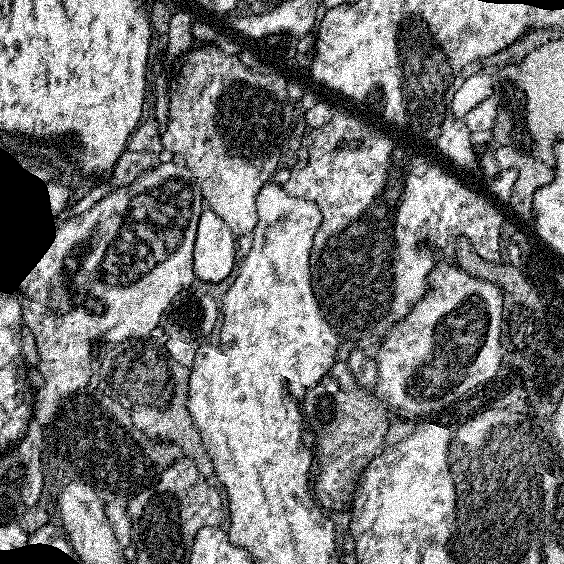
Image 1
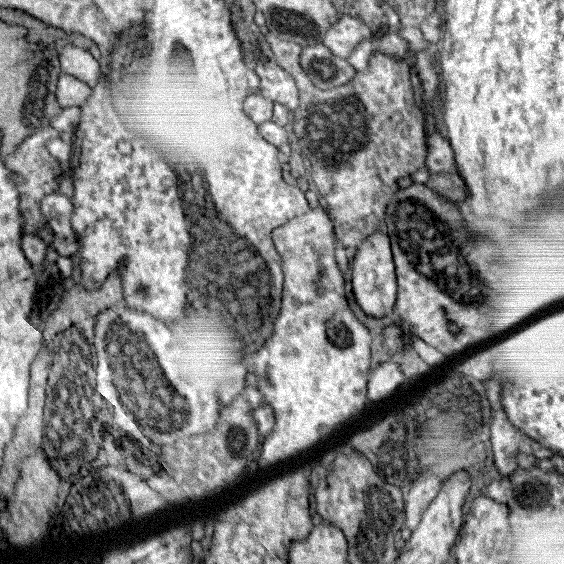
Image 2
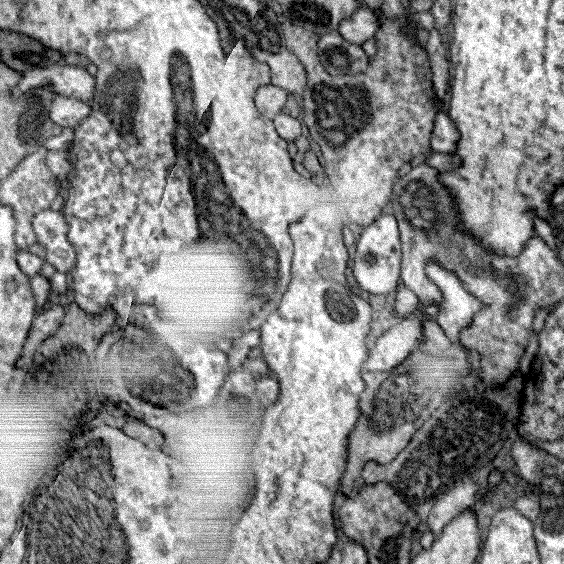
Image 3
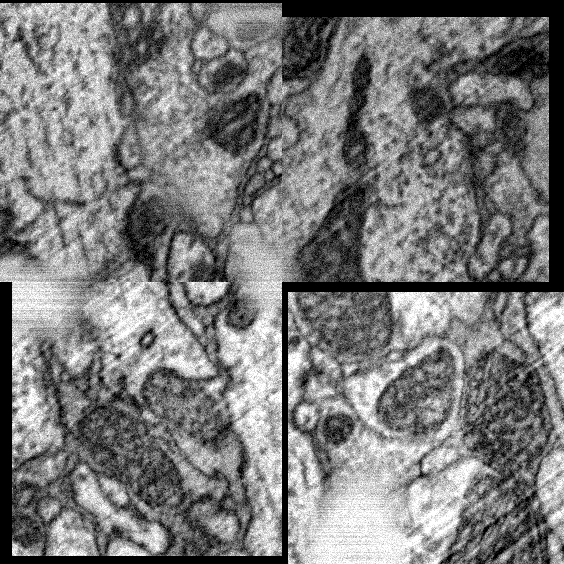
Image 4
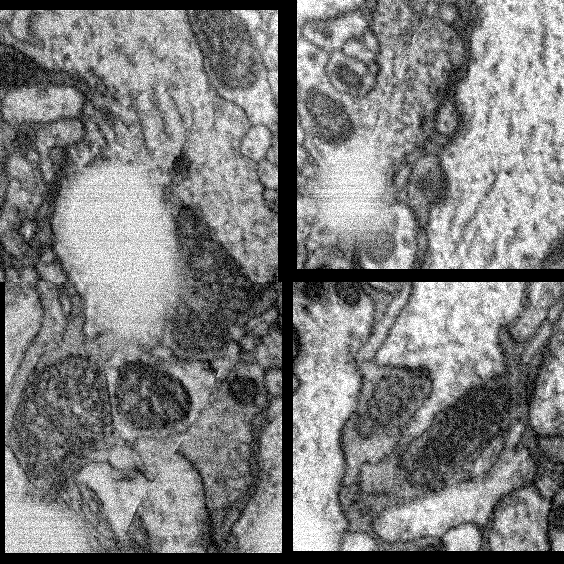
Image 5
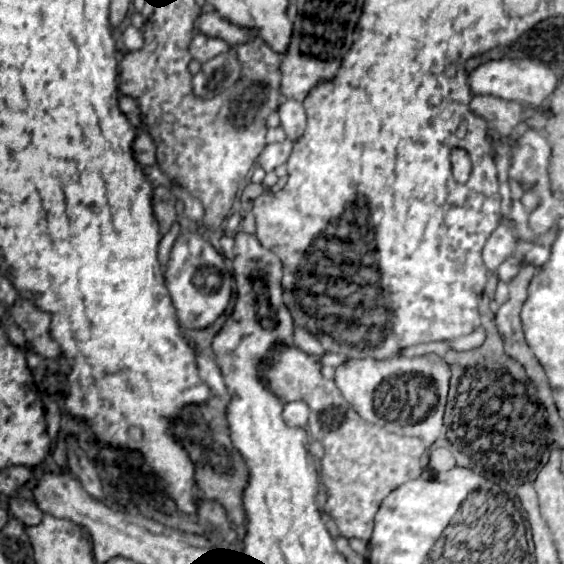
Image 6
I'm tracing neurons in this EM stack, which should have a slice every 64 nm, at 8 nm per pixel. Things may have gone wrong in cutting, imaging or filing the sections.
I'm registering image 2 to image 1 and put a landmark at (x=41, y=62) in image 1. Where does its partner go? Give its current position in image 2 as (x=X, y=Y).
(x=549, y=81)

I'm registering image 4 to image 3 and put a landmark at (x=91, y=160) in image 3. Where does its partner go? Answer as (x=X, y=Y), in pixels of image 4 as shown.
(x=450, y=163)

